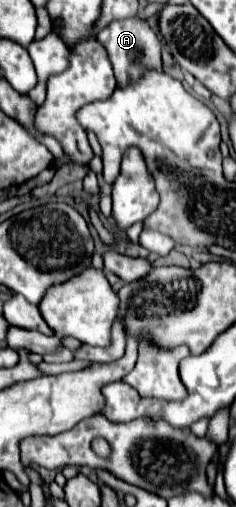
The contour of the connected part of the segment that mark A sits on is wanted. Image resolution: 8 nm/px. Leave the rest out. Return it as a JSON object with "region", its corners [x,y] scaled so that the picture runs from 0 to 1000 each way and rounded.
{"region":[[[585,32],[525,36],[525,39],[475,39],[449,55],[424,59],[424,87],[449,95],[500,170],[542,166],[576,150],[602,146],[602,134],[686,134],[686,91],[661,75],[661,63],[636,55],[636,47]]]}

